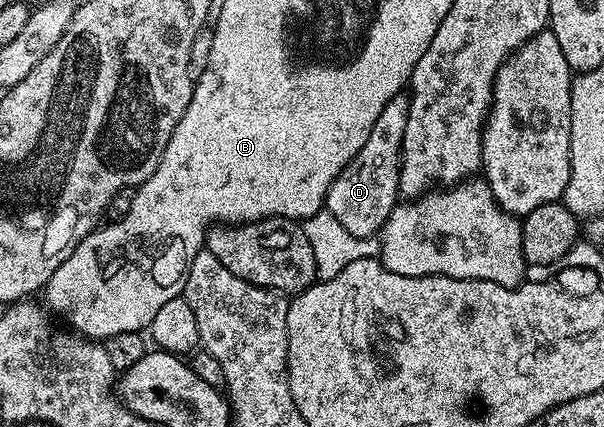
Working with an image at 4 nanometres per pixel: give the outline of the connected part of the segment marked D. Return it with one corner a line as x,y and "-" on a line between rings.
407,96
390,99
370,130
370,139
362,143
362,149
354,155
354,159
350,159
350,163
346,163
338,179
330,183
326,208
332,212
334,219
338,219
338,223
342,223
342,227
346,227
346,231
350,231
350,235
376,237
392,214
392,208
398,204
400,148
407,118

